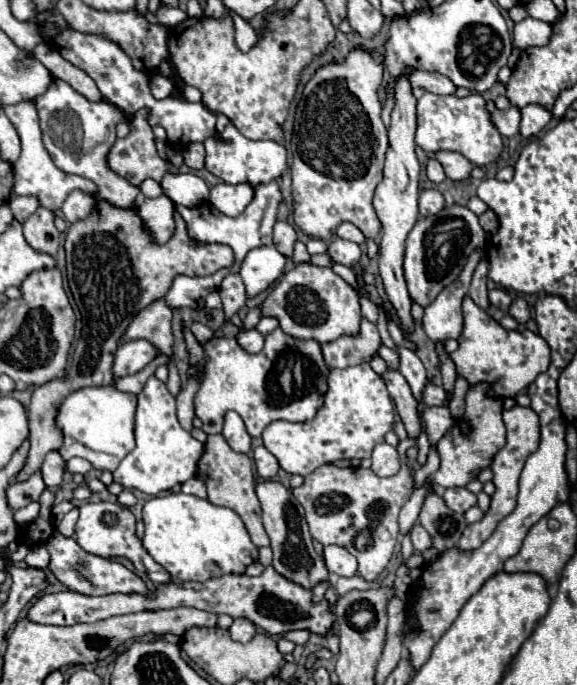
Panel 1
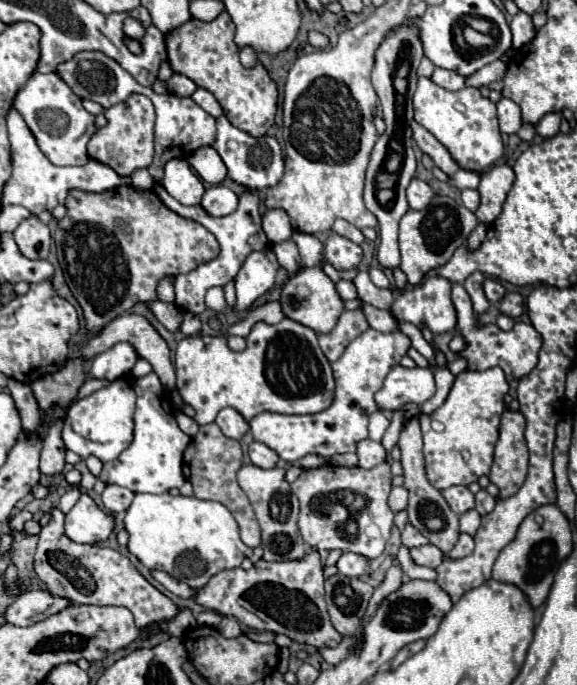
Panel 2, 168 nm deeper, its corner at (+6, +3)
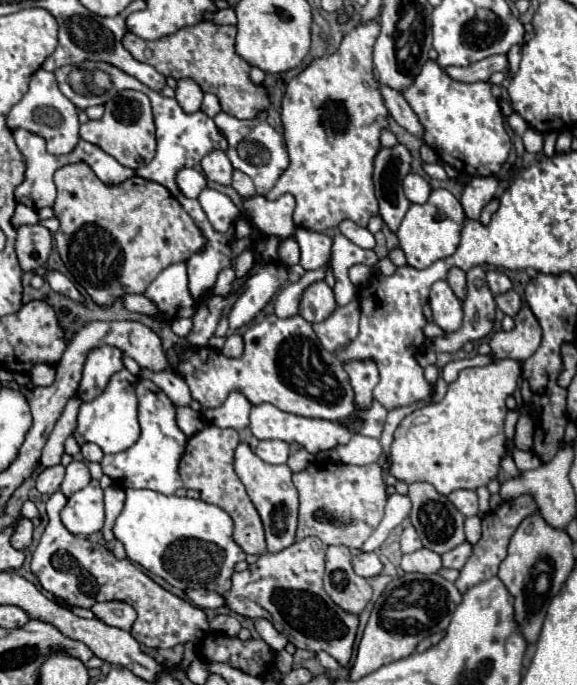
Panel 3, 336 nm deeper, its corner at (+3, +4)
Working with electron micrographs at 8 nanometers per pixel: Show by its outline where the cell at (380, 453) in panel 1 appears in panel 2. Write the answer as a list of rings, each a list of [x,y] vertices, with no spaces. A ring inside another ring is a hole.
[[[372,439],[360,441],[356,445],[356,455],[358,455],[358,465],[362,469],[372,469],[386,461],[386,451],[384,451],[382,443],[376,443]]]

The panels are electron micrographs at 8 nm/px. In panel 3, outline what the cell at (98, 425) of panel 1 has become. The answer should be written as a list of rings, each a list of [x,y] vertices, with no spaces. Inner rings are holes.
[[[127,368],[119,370],[115,376],[111,376],[107,388],[93,400],[83,402],[77,416],[77,428],[73,432],[73,438],[79,446],[93,442],[97,444],[105,454],[117,454],[133,446],[139,438],[138,399],[135,394],[138,377],[133,376]]]

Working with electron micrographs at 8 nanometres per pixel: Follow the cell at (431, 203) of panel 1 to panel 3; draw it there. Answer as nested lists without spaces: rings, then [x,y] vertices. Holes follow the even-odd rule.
[[[407,174],[403,180],[403,190],[405,190],[407,200],[413,204],[425,204],[431,194],[429,182],[419,174]]]

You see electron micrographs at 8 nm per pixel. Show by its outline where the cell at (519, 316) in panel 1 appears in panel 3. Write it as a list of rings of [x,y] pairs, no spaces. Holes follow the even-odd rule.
[[[509,290],[505,294],[495,296],[495,302],[507,316],[515,316],[523,308],[523,302],[521,302],[521,298],[519,298],[519,294],[515,290]]]

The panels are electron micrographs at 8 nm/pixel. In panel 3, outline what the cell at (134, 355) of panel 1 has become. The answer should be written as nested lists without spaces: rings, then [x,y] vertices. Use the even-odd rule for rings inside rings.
[[[101,346],[87,354],[83,368],[83,380],[79,386],[79,396],[83,400],[93,400],[103,392],[109,378],[123,368],[123,352],[113,346]]]

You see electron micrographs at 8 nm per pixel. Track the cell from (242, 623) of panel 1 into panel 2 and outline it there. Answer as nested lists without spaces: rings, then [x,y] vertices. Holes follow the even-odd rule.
[[[222,617],[220,625],[218,625],[218,631],[220,631],[224,637],[228,637],[228,639],[240,637],[240,635],[242,635],[240,623],[238,623],[234,617]]]

